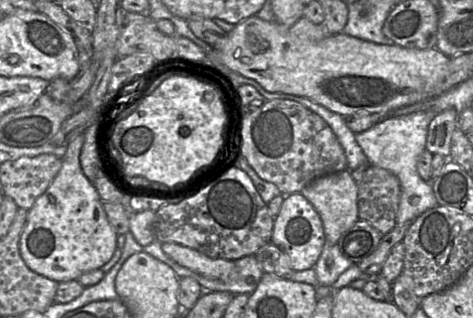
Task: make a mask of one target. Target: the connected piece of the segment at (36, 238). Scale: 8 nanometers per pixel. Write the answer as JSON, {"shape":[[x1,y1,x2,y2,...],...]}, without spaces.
{"shape":[[80,134,67,144,62,167,48,189,28,210,20,239,20,254,25,264,58,283,78,280,82,274,100,269,112,258,117,247,118,233,108,220,96,187,80,166,83,143,84,134]]}

